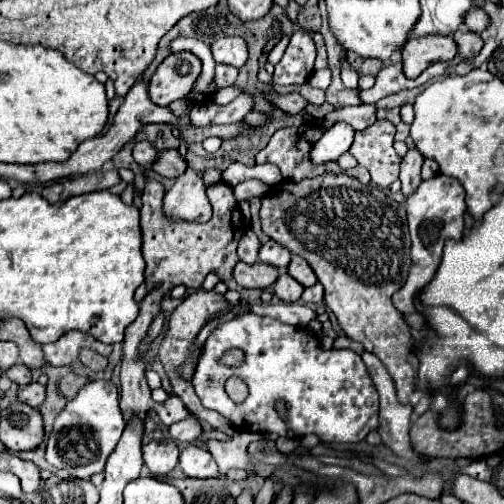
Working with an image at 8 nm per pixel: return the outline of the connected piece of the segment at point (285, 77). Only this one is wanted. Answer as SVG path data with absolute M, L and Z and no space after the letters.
M296 30L290 38L290 44L282 60L276 64L274 82L280 86L306 84L314 70L314 58L316 58L316 46L312 34L306 30Z

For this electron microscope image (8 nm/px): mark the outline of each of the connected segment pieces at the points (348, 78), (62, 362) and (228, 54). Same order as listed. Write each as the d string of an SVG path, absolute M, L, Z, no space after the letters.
M342 54L342 69L340 72L340 76L342 76L342 82L344 82L344 86L346 88L358 88L358 78L360 78L360 74L348 64L348 60L346 60L346 54Z
M76 330L64 334L64 336L60 338L60 342L42 346L42 352L44 352L46 362L52 364L52 366L70 366L70 364L78 358L80 348L84 348L84 346L96 350L96 352L102 354L102 356L108 356L108 354L112 352L112 346L102 344L100 340L92 338L90 334L76 332Z
M228 36L212 44L212 56L218 64L230 64L234 68L242 68L248 58L248 48L246 48L244 38Z

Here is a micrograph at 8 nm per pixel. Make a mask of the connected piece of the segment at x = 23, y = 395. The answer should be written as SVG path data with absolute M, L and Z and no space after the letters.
M30 382L18 390L18 400L32 408L38 408L44 402L44 398L46 398L46 390L38 382Z

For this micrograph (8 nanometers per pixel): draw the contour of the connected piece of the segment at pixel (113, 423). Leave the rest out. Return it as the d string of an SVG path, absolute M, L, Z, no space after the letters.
M92 380L84 384L56 416L46 444L46 460L50 466L72 474L72 478L92 478L104 470L104 464L114 452L124 426L126 424L118 406L118 388L110 380Z

